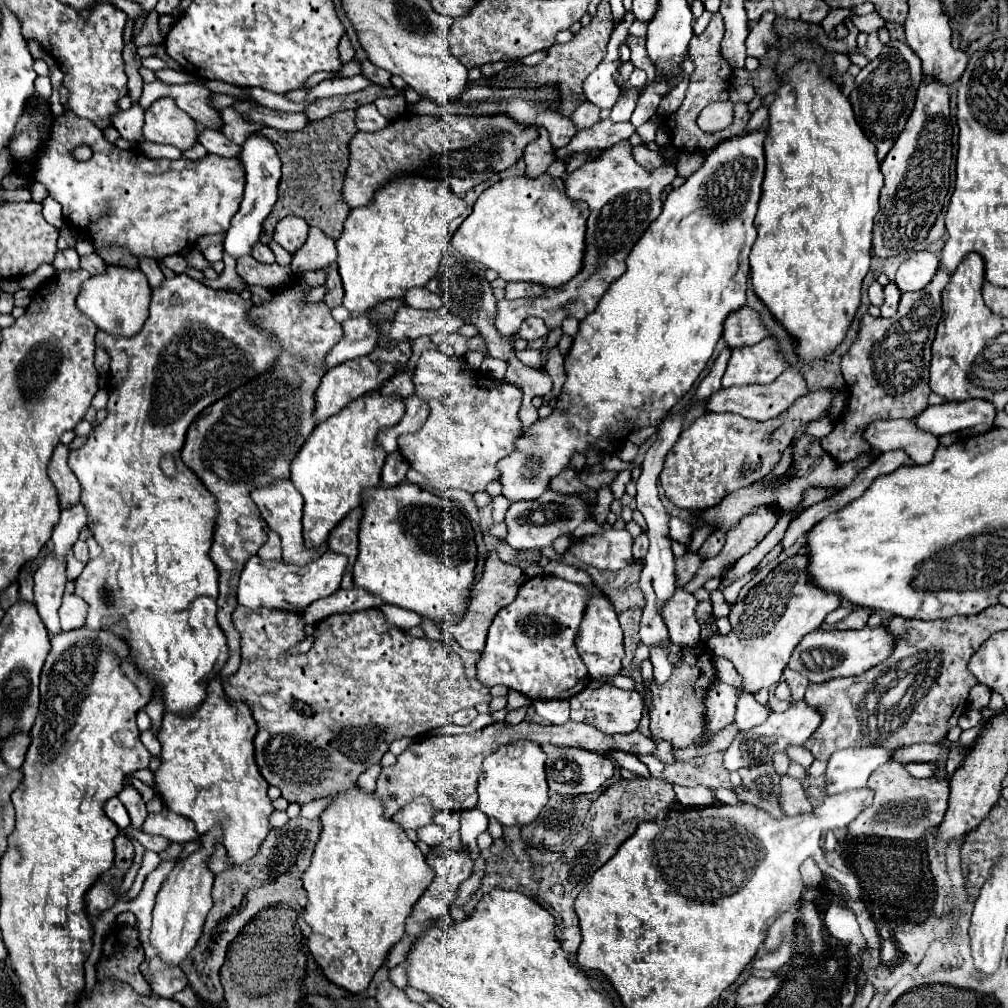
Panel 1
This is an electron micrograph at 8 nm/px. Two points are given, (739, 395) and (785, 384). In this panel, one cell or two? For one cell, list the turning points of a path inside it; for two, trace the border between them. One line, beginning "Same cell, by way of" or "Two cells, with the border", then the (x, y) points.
Same cell, by way of (762, 390)

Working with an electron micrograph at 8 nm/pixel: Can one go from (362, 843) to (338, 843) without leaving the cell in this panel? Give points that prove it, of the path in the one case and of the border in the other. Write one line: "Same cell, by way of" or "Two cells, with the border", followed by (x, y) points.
Same cell, by way of (351, 838)

